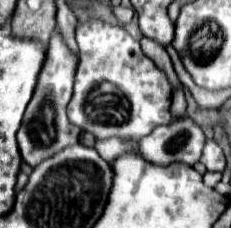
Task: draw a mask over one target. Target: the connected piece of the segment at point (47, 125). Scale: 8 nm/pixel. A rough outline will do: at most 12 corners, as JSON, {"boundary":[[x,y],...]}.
{"boundary":[[56,32],[18,130],[22,160],[76,144],[70,124],[76,56]]}

